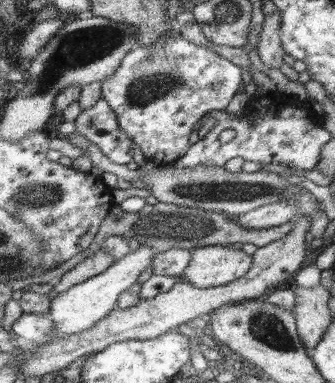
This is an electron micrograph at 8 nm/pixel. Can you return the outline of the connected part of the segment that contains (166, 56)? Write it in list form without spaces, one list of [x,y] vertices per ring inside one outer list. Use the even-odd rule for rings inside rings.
[[[176,32],[169,34],[165,42],[159,42],[151,50],[133,48],[131,53],[123,58],[122,66],[119,66],[116,73],[101,81],[102,99],[110,103],[123,131],[141,147],[141,152],[147,161],[162,165],[166,162],[173,163],[179,157],[186,156],[191,145],[187,140],[199,120],[211,110],[225,111],[233,96],[240,92],[241,82],[243,74],[239,66],[209,48],[195,46],[189,39],[183,38]]]

